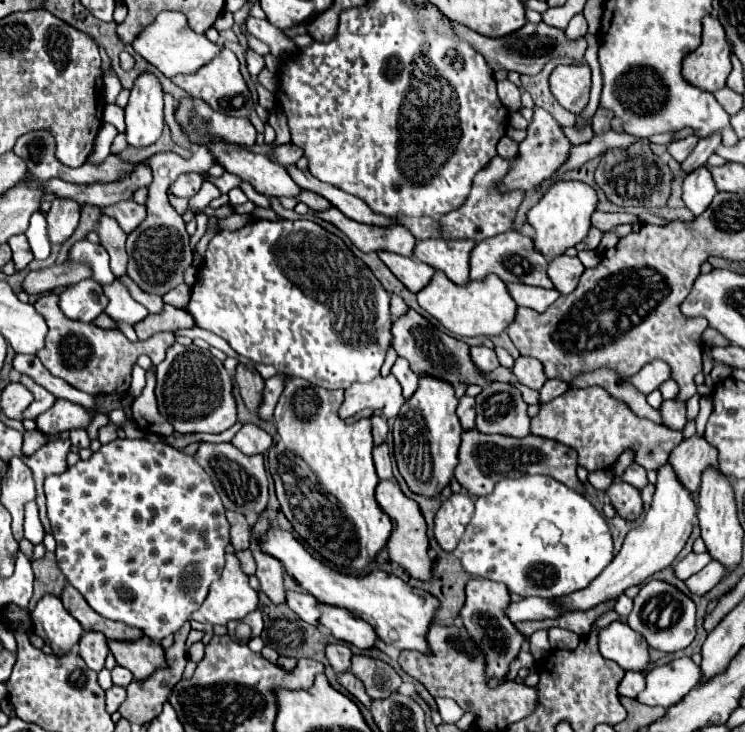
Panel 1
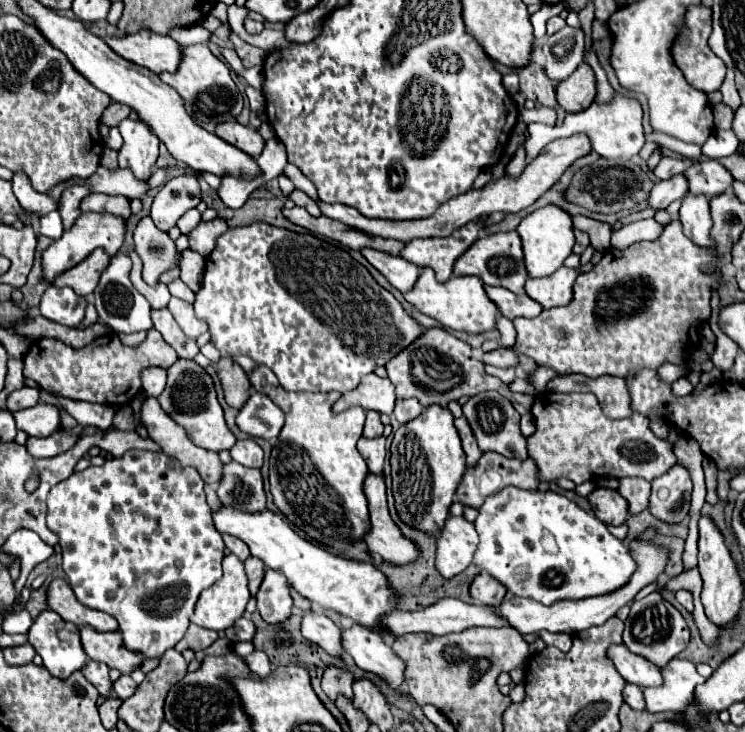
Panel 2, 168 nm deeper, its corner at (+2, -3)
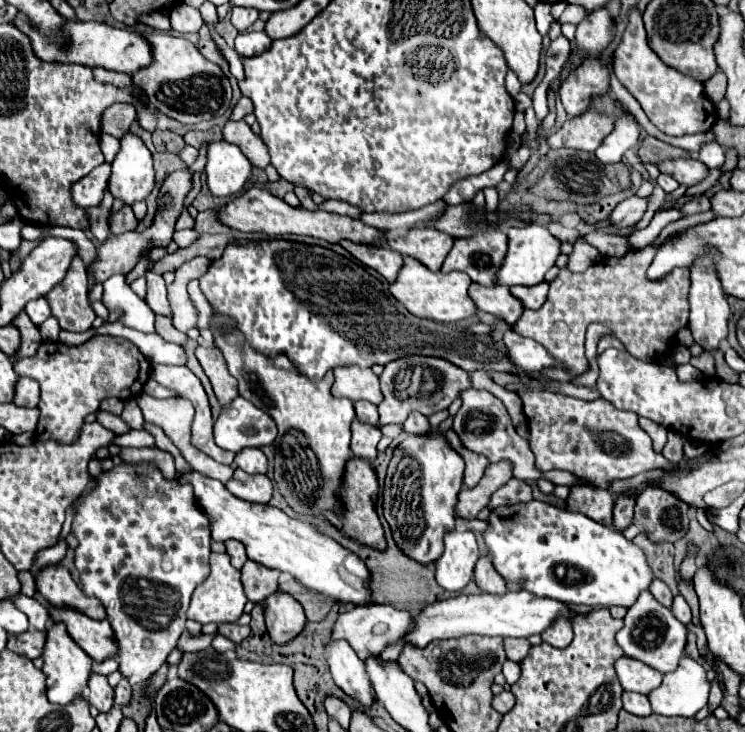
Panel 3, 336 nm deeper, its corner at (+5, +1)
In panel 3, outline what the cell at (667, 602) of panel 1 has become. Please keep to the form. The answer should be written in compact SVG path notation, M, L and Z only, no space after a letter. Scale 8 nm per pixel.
M644 591L644 595L640 595L640 599L636 599L636 603L628 609L624 627L616 633L616 641L624 649L624 655L640 659L660 673L668 673L678 667L682 657L686 645L686 625L680 623L668 607L658 603L650 591Z

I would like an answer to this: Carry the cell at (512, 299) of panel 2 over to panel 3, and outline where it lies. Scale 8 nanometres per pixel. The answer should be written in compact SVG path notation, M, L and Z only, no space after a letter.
M472 283L468 295L474 299L480 311L502 317L508 325L514 325L516 319L524 313L524 305L510 293L510 287L500 287L500 285L484 287L480 283Z

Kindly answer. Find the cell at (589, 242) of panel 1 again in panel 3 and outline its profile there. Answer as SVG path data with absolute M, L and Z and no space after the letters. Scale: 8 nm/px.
M550 223L548 229L550 229L552 235L556 235L556 237L562 241L562 253L570 255L572 249L574 249L574 243L576 243L578 237L580 237L578 229L568 229L568 227L560 225L560 223Z

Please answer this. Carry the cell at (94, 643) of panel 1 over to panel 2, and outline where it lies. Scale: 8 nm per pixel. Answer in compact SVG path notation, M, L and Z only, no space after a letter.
M89 661L87 667L83 669L83 675L85 675L87 681L99 691L99 695L101 695L103 699L113 697L113 683L111 683L111 679L109 679L109 667L107 667L107 665Z

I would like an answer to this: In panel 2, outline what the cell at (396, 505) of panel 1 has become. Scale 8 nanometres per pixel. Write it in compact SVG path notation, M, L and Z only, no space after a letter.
M367 473L363 491L367 495L369 521L371 521L371 529L367 531L367 535L363 535L363 541L367 543L369 551L379 555L383 561L389 561L395 565L417 559L419 549L415 547L415 543L405 539L399 527L391 521L383 477Z

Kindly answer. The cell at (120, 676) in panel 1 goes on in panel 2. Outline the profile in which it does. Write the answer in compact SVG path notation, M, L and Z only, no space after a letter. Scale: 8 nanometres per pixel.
M121 675L121 677L113 683L113 689L115 689L115 695L125 701L125 699L129 699L129 697L135 693L137 683L133 681L131 675Z

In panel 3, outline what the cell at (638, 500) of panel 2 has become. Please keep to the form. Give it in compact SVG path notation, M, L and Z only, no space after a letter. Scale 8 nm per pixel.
M616 495L616 505L614 505L614 527L618 531L626 529L634 519L634 499L628 499L628 495Z

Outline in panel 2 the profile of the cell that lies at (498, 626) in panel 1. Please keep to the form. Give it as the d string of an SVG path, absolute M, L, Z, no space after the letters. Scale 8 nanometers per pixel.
M479 571L471 583L471 597L475 599L475 603L481 603L481 605L499 603L499 599L503 599L505 593L507 589L503 587L503 583L499 583L487 571Z

